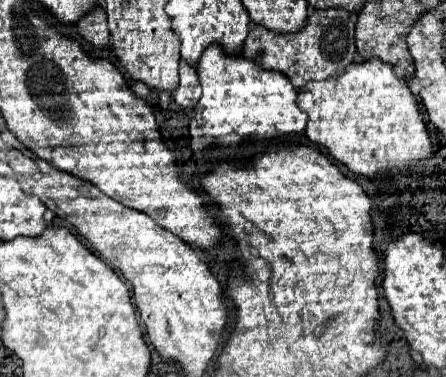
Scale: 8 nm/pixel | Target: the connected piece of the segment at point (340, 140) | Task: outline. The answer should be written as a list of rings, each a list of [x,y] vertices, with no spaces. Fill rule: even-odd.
[[[378,57],[368,61],[352,61],[342,75],[328,77],[324,81],[308,81],[298,89],[296,103],[308,113],[306,135],[312,143],[326,147],[328,153],[344,163],[352,173],[374,177],[386,169],[406,169],[414,161],[424,161],[430,157],[430,137],[426,123],[420,115],[416,97],[412,95],[408,83],[396,75],[396,67],[384,63]]]

